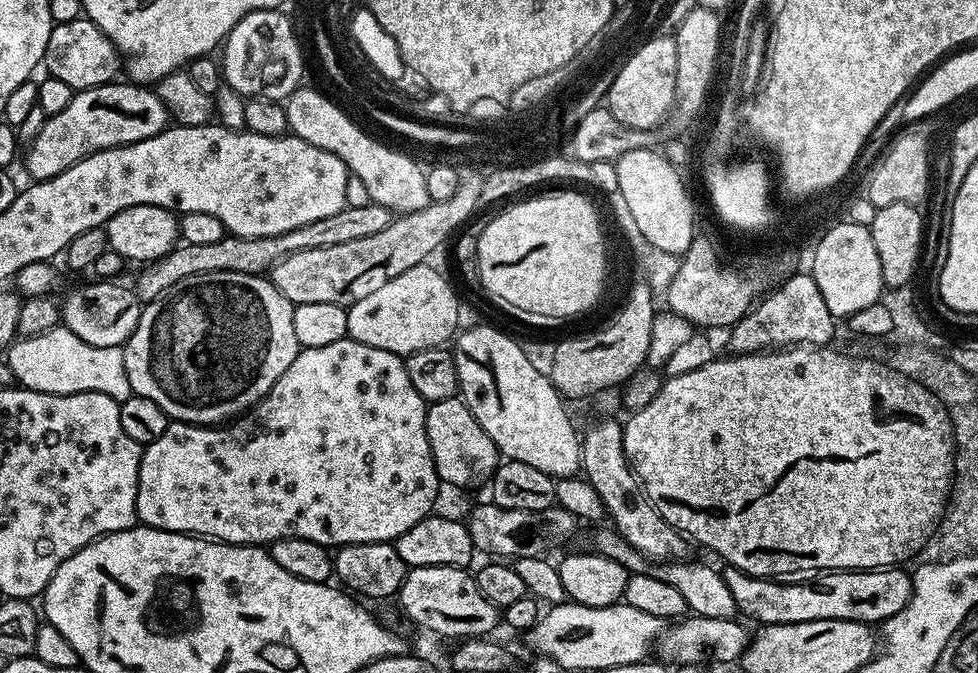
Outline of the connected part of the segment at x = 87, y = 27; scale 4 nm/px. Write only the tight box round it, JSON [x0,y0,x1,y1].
[42,18,122,90]

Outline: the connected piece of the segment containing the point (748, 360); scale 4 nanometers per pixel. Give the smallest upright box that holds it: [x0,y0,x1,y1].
[622,346,953,578]

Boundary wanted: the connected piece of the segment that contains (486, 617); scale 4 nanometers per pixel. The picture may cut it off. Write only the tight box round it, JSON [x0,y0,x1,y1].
[398,566,498,638]

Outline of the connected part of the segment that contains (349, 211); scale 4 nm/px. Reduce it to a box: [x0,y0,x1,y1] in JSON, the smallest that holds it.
[134,203,394,302]

